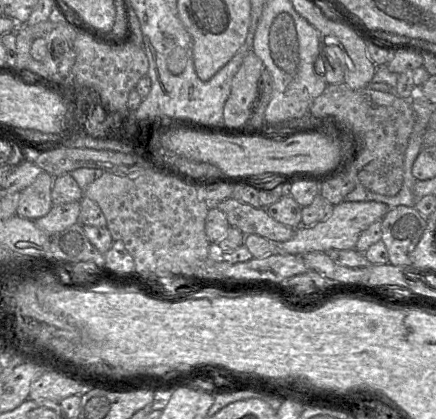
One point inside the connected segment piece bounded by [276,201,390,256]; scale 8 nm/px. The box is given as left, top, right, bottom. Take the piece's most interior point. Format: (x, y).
(341, 231)

